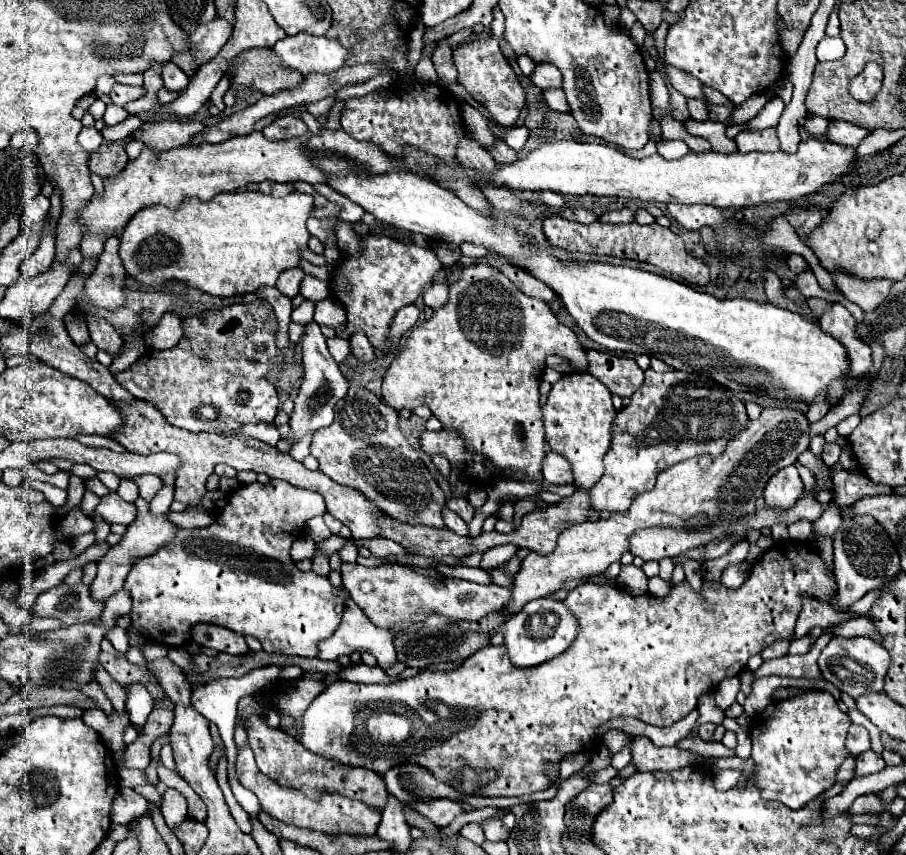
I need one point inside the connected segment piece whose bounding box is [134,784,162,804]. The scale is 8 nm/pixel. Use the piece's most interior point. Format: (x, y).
(149, 792)

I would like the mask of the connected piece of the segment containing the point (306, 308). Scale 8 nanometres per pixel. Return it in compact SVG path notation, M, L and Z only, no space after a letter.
M304 299L304 301L302 301L302 305L300 305L300 307L296 307L296 309L292 311L292 319L294 319L294 321L298 321L298 323L308 325L308 323L312 321L312 317L314 317L314 307L316 307L316 301Z

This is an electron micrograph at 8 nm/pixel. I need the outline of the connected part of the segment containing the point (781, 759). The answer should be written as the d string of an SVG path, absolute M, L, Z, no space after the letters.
M812 691L800 697L774 701L762 713L754 715L750 721L750 737L752 737L752 759L756 761L754 781L762 789L764 799L774 799L784 803L790 809L802 809L808 801L824 793L836 783L836 769L848 755L844 745L848 727L852 725L850 717L838 709L836 699L828 691Z

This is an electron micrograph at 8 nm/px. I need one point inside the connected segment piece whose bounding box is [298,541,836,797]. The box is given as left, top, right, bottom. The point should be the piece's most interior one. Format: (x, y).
(644, 657)

